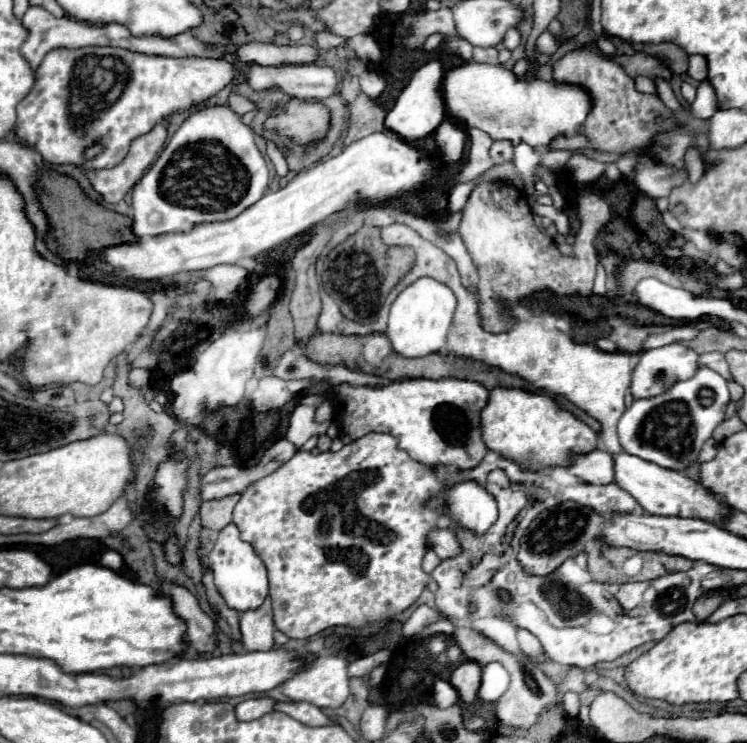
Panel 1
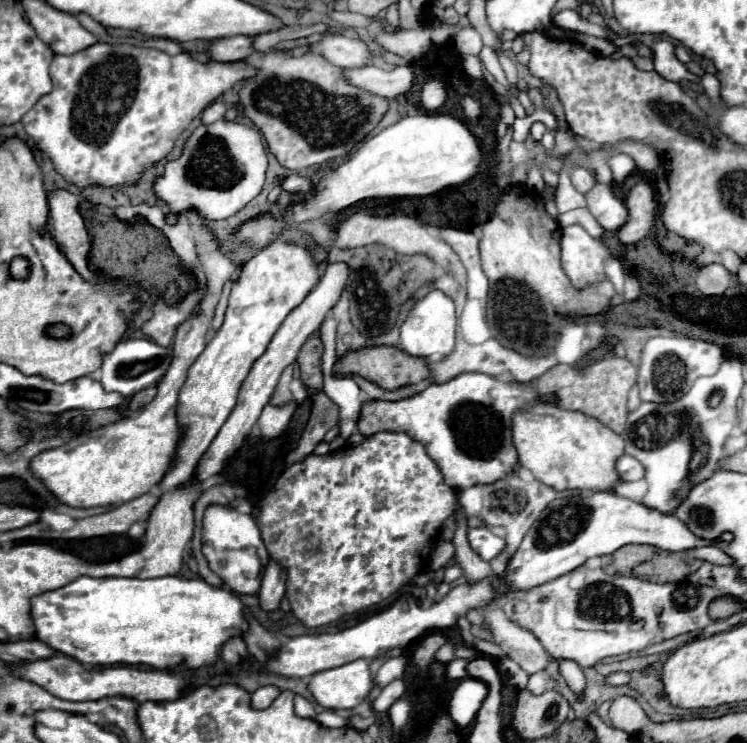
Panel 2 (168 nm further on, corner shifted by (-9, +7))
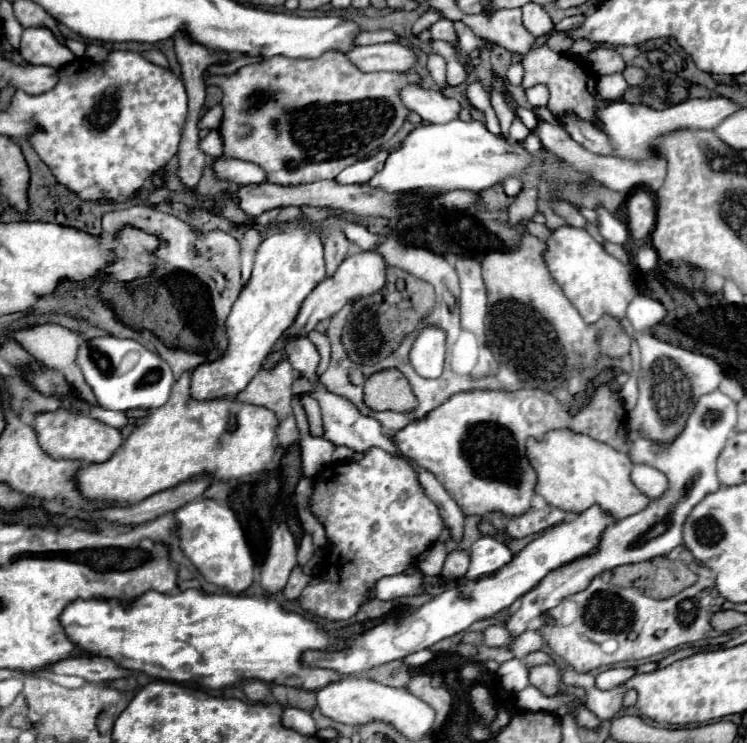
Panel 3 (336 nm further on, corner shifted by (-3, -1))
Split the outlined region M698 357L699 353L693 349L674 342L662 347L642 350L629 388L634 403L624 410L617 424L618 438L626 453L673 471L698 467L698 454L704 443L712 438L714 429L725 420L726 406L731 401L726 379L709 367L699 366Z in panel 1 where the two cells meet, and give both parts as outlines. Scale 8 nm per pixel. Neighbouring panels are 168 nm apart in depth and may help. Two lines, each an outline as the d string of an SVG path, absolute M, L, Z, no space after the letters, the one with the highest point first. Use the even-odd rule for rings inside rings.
M669 342L662 347L642 350L640 361L633 371L631 387L629 388L634 400L659 395L660 392L668 391L673 383L690 379L696 374L697 367L699 367L698 357L699 353L693 349L674 342Z
M699 366L690 379L673 383L668 391L659 395L635 399L632 406L624 410L617 424L622 449L673 471L698 467L698 454L704 443L712 438L714 429L725 420L726 406L730 401L726 379L709 367Z

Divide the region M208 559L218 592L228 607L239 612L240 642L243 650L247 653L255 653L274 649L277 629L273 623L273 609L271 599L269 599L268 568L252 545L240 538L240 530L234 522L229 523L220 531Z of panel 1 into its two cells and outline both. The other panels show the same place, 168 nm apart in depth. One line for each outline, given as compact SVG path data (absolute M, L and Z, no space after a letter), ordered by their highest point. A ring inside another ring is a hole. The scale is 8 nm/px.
M234 522L229 523L220 531L208 559L214 576L214 584L231 609L242 614L244 611L258 609L269 598L268 568L252 545L240 538L240 530Z
M267 598L258 609L239 614L241 644L247 653L271 651L275 646L275 631L271 599Z

